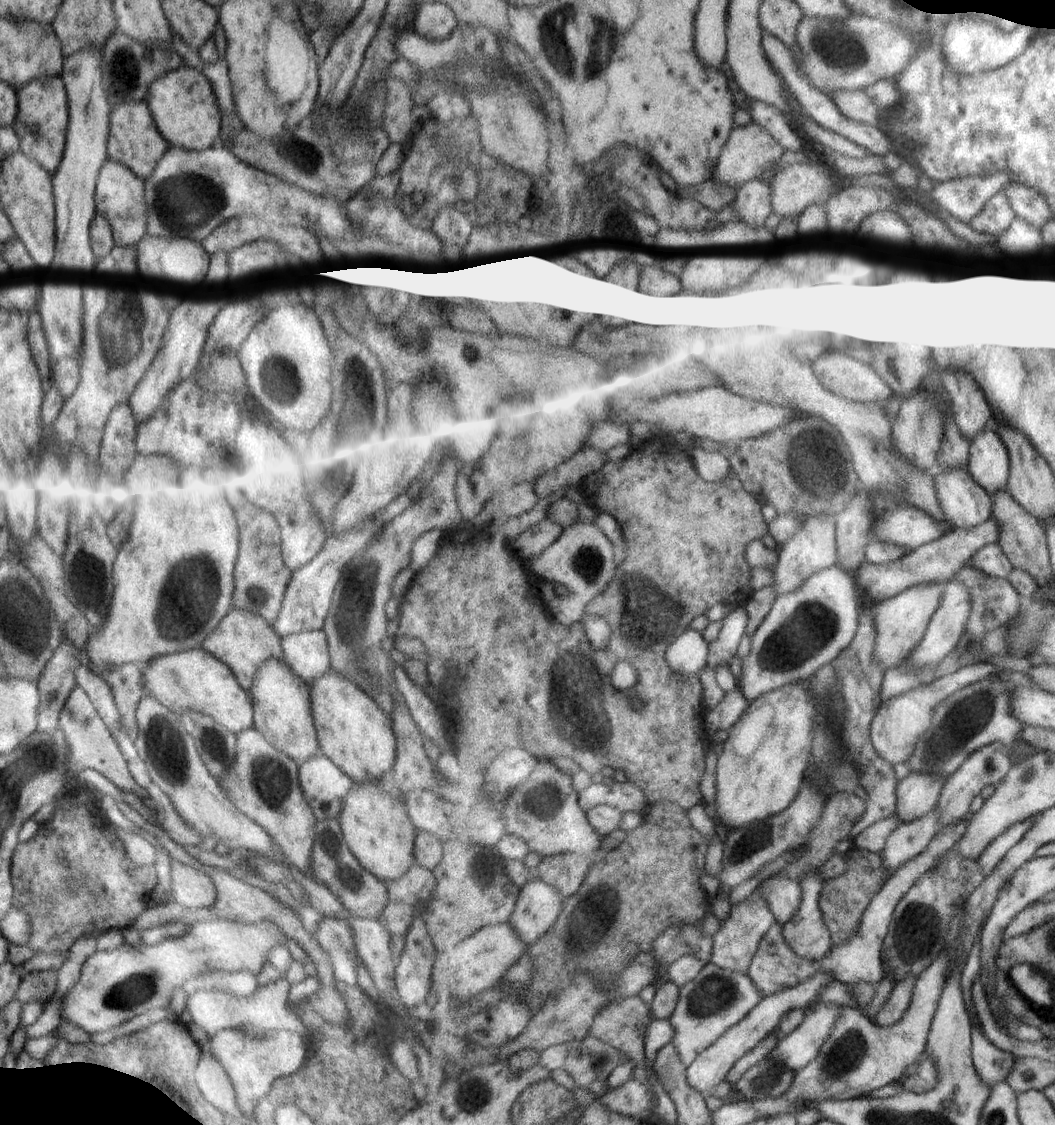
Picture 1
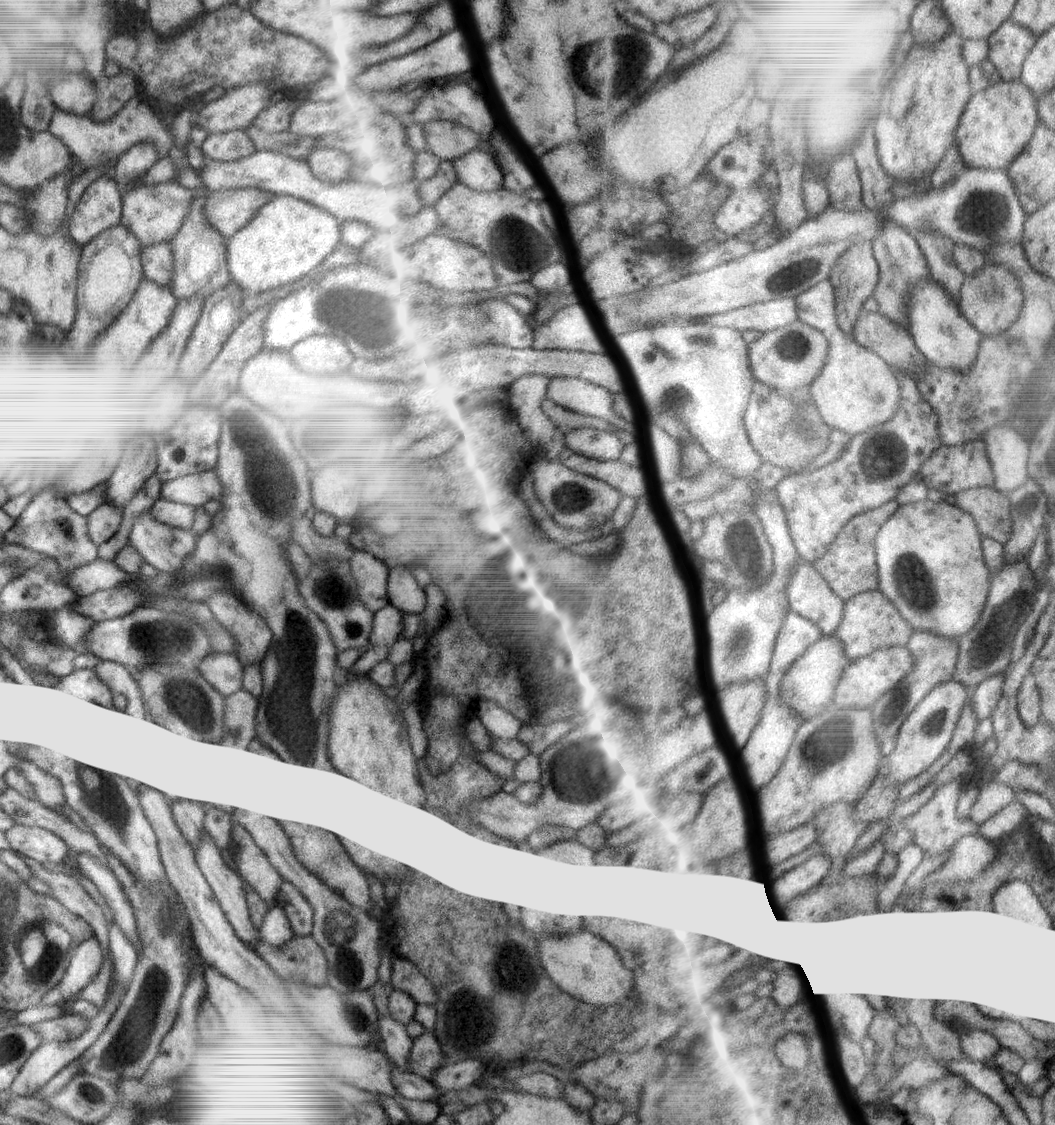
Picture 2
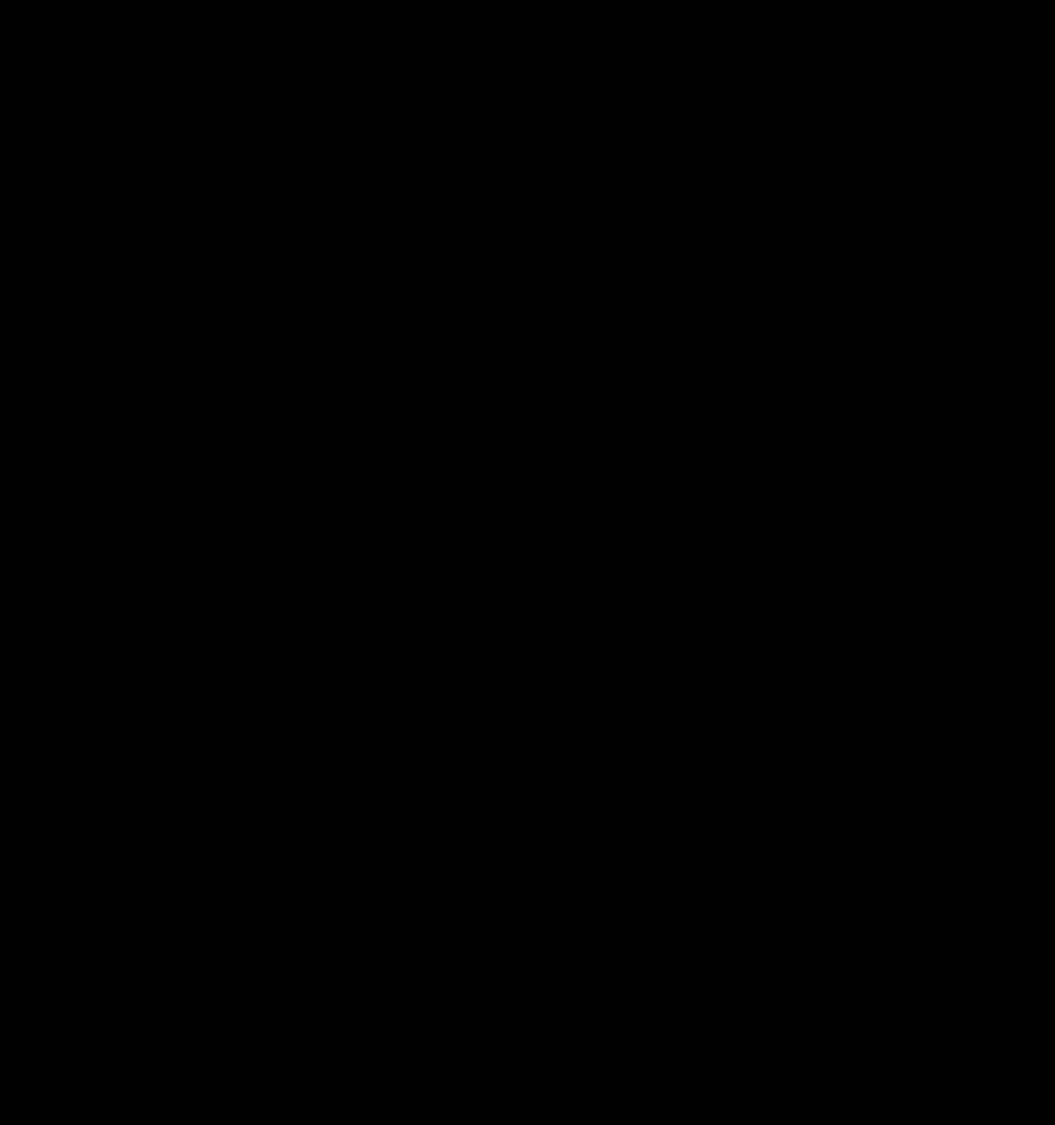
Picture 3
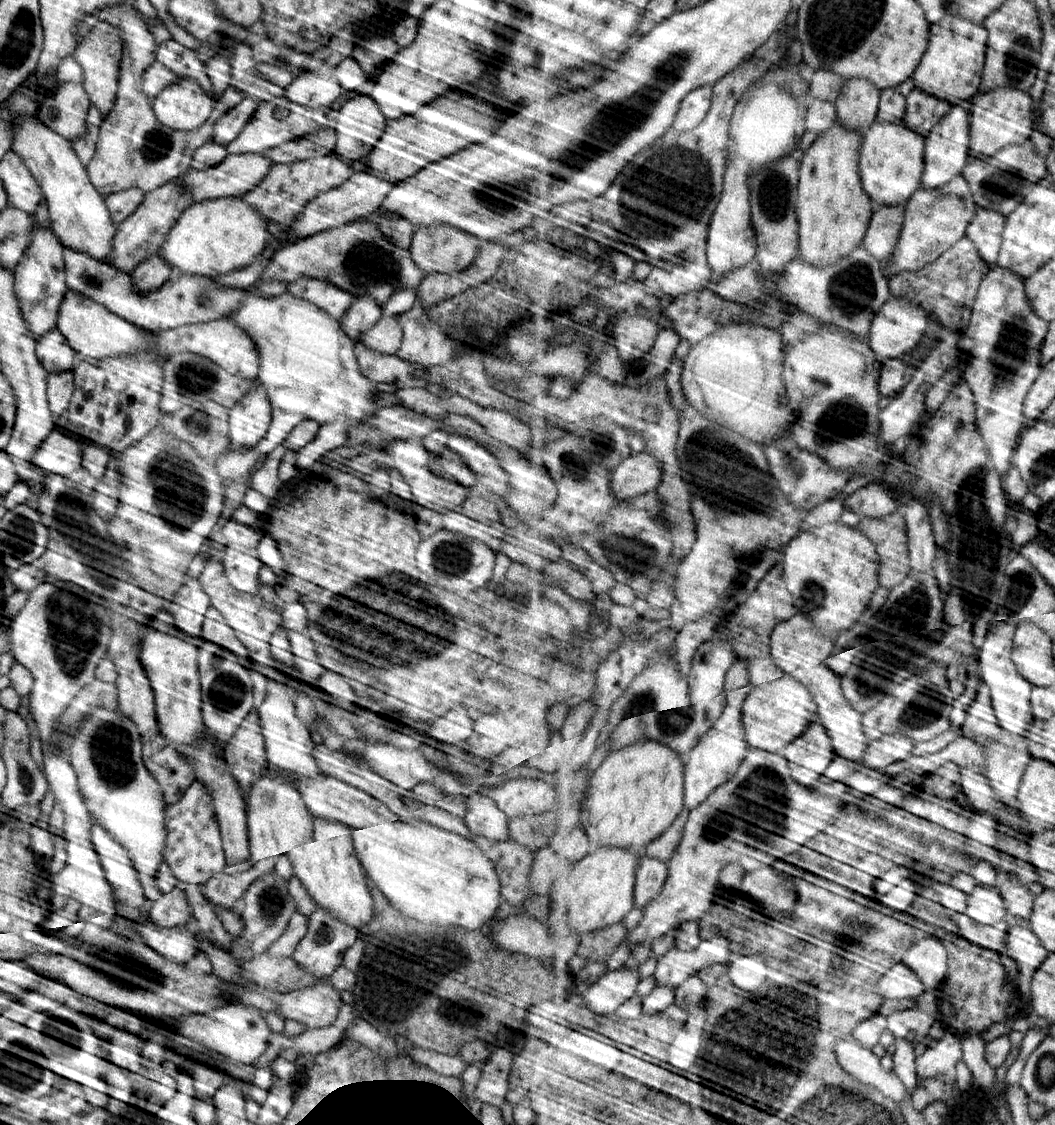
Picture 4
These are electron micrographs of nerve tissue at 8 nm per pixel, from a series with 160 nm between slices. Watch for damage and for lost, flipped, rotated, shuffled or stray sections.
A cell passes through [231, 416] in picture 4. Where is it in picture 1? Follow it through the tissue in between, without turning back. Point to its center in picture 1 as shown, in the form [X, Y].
[815, 544]

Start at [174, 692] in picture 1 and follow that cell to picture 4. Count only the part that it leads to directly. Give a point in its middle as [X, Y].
[778, 713]

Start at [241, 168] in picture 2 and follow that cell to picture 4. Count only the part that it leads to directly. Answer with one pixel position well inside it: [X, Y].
[64, 110]

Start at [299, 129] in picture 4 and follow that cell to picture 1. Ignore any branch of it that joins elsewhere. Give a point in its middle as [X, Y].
[750, 150]

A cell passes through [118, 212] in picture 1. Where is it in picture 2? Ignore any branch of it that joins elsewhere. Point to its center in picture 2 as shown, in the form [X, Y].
[1047, 239]

